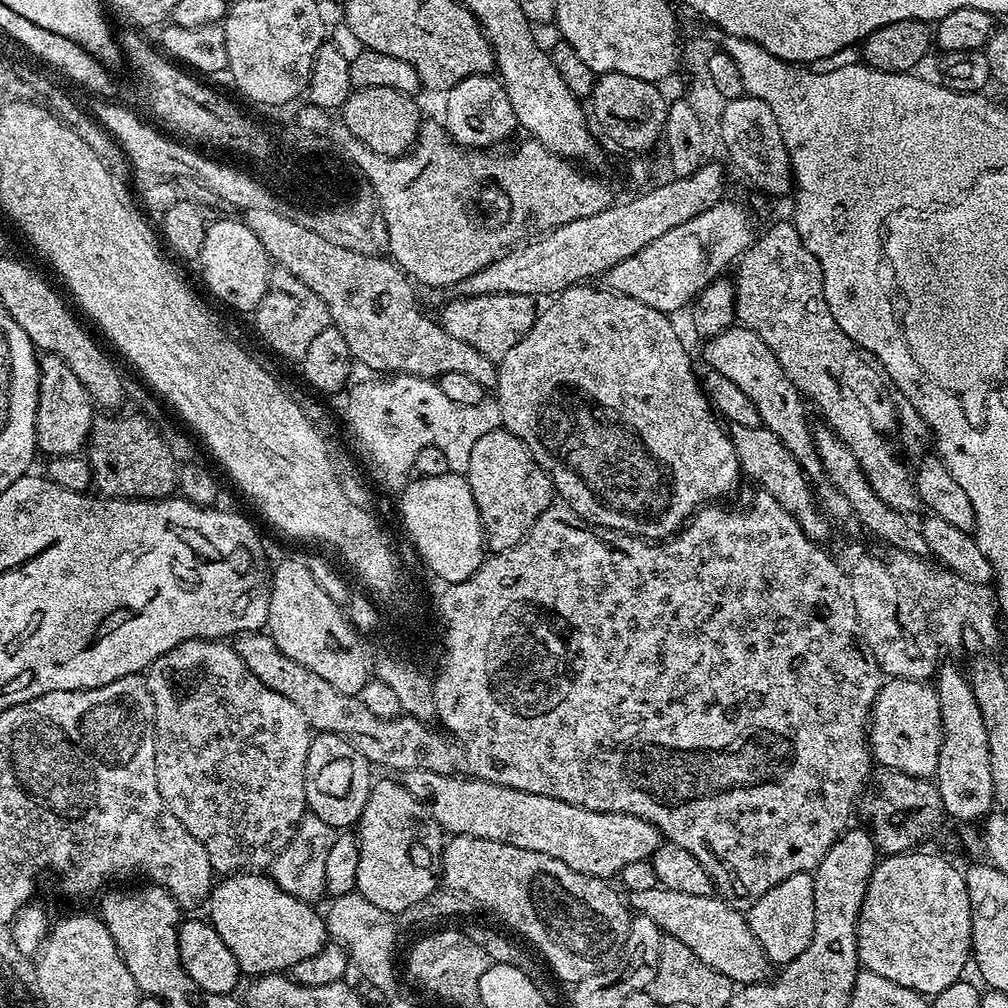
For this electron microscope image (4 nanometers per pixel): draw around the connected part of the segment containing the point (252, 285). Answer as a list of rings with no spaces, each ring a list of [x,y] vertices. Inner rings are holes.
[[[243,219],[212,220],[206,230],[206,242],[198,261],[204,284],[224,304],[240,312],[251,313],[268,292],[270,261],[262,242],[254,238],[252,231],[244,225]]]

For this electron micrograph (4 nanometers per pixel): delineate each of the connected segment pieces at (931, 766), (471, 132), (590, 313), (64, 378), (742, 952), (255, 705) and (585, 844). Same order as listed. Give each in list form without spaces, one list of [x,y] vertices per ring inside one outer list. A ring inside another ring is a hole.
[[[892,678],[880,687],[868,721],[868,747],[879,767],[911,776],[935,777],[943,737],[940,703],[931,683]]]
[[[485,74],[483,76],[471,76],[462,82],[458,82],[453,88],[448,89],[444,100],[444,117],[442,123],[449,136],[465,150],[479,150],[500,146],[505,143],[504,140],[512,131],[517,131],[516,115],[514,106],[510,106],[510,98],[506,94],[503,84],[495,75]]]
[[[573,286],[564,289],[551,301],[548,309],[536,317],[534,326],[500,361],[496,370],[494,399],[500,408],[500,422],[503,428],[524,443],[530,450],[534,462],[542,466],[544,473],[552,477],[555,495],[560,496],[565,505],[580,517],[583,523],[597,524],[603,528],[613,528],[644,540],[663,542],[676,535],[686,521],[695,516],[701,506],[709,502],[720,502],[742,481],[742,473],[735,446],[729,436],[729,429],[718,419],[717,413],[708,402],[703,387],[698,383],[698,372],[692,369],[692,360],[671,324],[669,313],[654,310],[646,302],[638,302],[629,296],[619,296],[611,290],[596,286]]]
[[[44,354],[40,361],[40,397],[36,415],[36,447],[49,457],[74,456],[87,445],[92,432],[94,401],[92,395],[70,370],[66,361],[58,356]]]
[[[657,886],[629,893],[628,904],[635,913],[654,921],[661,933],[685,943],[702,962],[726,974],[733,985],[763,984],[773,975],[774,965],[758,938],[754,938],[747,915],[721,897],[687,894]]]
[[[187,640],[174,650],[162,654],[152,663],[152,667],[147,669],[146,679],[150,698],[154,698],[154,714],[156,715],[156,777],[158,778],[158,794],[162,794],[162,802],[206,846],[206,854],[210,854],[212,871],[216,874],[231,874],[233,872],[247,872],[249,870],[264,870],[275,864],[276,857],[296,835],[296,825],[304,819],[306,815],[306,786],[304,785],[304,775],[306,774],[306,754],[310,754],[310,742],[314,735],[314,730],[306,722],[306,714],[290,702],[290,698],[282,698],[270,686],[266,686],[242,662],[242,658],[236,653],[235,647],[231,643],[220,640]]]
[[[421,768],[403,773],[402,783],[404,789],[410,794],[414,794],[418,803],[423,804],[424,809],[439,822],[445,833],[452,836],[486,838],[490,842],[506,842],[510,846],[518,846],[522,850],[550,854],[550,858],[558,858],[558,862],[566,862],[566,866],[570,866],[570,870],[581,872],[584,876],[615,877],[630,862],[649,859],[660,849],[662,843],[662,837],[657,828],[634,814],[595,812],[579,808],[570,802],[562,802],[558,798],[530,794],[526,790],[514,790],[501,784],[491,784],[485,780],[461,778],[456,774],[443,776]]]

